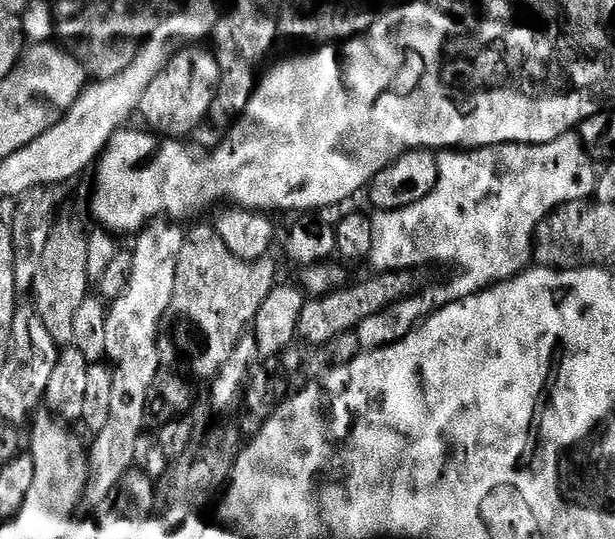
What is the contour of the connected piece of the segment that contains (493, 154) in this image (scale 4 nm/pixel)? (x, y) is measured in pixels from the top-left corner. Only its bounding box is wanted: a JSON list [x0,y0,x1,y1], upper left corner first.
[368,131,598,296]

